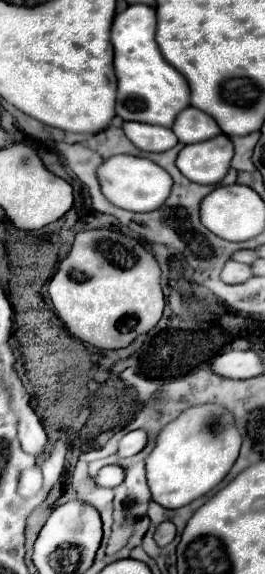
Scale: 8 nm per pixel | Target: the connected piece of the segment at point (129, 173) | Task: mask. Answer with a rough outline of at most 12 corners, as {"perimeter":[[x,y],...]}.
{"perimeter":[[115,155],[97,175],[103,195],[127,211],[155,211],[171,175],[149,159]]}

